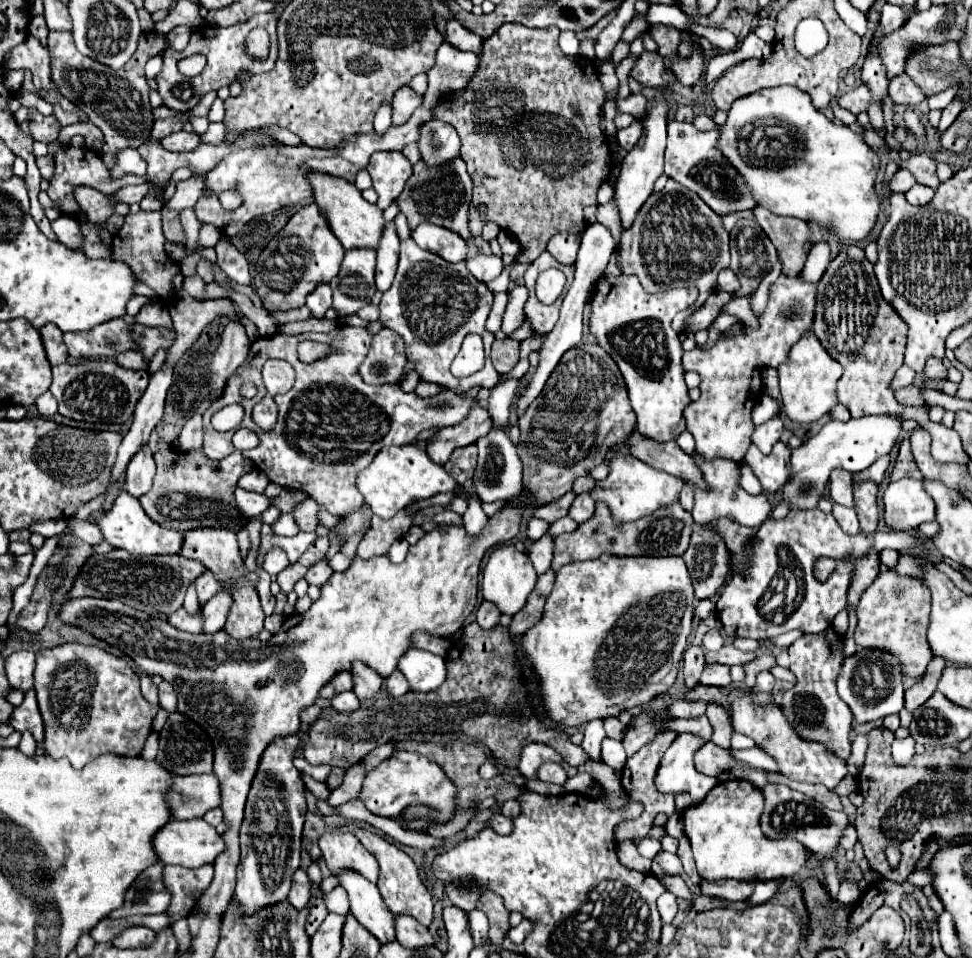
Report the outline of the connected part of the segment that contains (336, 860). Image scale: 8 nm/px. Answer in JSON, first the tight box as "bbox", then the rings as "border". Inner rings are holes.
{"bbox":[320,829,378,881],"border":[[[328,829],[320,841],[322,857],[330,871],[338,873],[342,867],[350,867],[358,873],[362,873],[368,881],[378,881],[378,863],[376,859],[364,849],[364,845],[350,833],[342,829]]]}

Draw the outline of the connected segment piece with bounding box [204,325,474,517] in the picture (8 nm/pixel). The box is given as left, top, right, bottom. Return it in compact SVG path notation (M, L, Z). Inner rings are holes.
M338 325L330 333L276 333L272 337L258 337L250 345L246 361L228 379L222 397L204 411L204 453L210 459L224 459L234 453L234 431L220 433L214 431L210 423L210 417L222 409L222 403L242 403L246 415L240 427L248 427L252 431L258 427L252 421L252 407L266 395L262 365L270 357L288 361L296 371L296 383L288 393L274 397L280 411L278 423L272 431L260 433L260 445L256 451L242 451L242 455L254 461L272 483L308 493L336 517L342 517L342 513L348 513L350 509L358 509L358 505L364 503L364 497L356 489L356 475L358 469L364 469L374 459L378 449L386 445L412 443L418 433L426 429L458 425L468 417L474 405L474 399L466 397L466 393L456 393L446 387L442 387L434 397L418 397L416 393L406 393L398 383L366 385L358 375L358 365L367 356L372 337L374 335L366 327L350 325ZM304 339L326 343L332 351L322 359L302 363L296 355L296 347ZM246 381L252 381L258 387L258 395L252 399L240 395L240 387Z

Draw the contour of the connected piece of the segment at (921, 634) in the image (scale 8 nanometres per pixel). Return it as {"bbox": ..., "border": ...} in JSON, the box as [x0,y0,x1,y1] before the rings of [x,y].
{"bbox":[854,571,934,677],"border":[[[884,571],[858,601],[858,625],[854,629],[854,639],[860,647],[876,647],[896,653],[902,661],[904,675],[920,677],[934,657],[926,641],[928,615],[930,589],[912,577],[898,577],[894,571]]]}

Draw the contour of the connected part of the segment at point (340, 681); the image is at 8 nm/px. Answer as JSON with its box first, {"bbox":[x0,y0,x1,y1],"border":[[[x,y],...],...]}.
{"bbox":[320,673,352,699],"border":[[[340,673],[338,677],[334,677],[334,681],[330,681],[330,685],[326,689],[322,689],[320,697],[324,699],[332,699],[338,693],[344,691],[352,691],[352,675],[350,673]]]}

